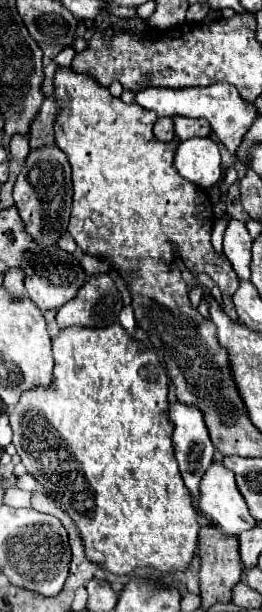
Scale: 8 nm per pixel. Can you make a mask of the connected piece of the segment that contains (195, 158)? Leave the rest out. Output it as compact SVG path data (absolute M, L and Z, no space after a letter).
M194 137L188 141L180 141L174 165L186 181L204 189L212 187L222 173L220 151L210 137Z

